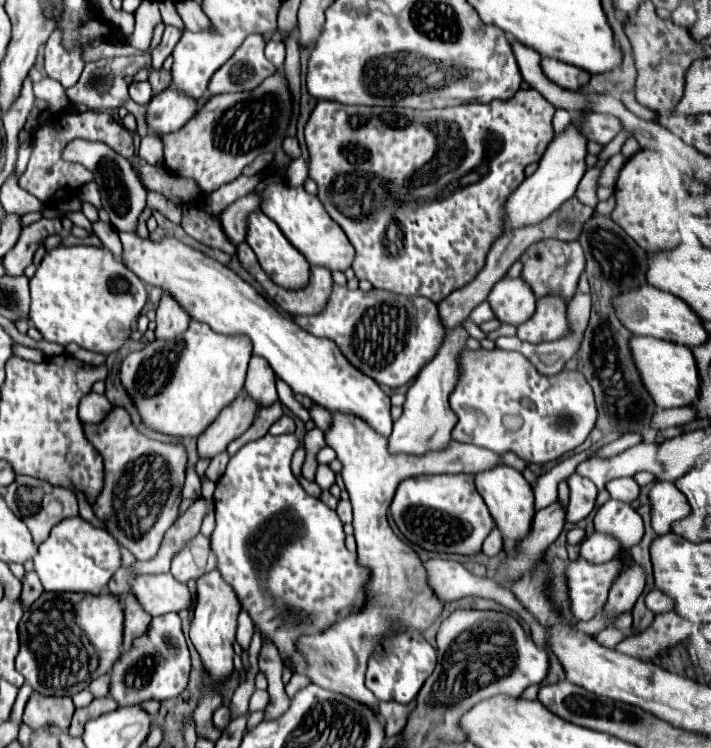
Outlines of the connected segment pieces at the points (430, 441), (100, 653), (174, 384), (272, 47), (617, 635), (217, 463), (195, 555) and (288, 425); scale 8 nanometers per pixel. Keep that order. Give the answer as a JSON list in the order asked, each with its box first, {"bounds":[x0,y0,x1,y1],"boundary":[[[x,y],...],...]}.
[{"bounds":[389,324,469,454],"boundary":[[[463,324],[449,328],[435,358],[419,370],[417,378],[411,382],[411,386],[407,390],[403,414],[393,424],[393,432],[389,436],[389,450],[391,452],[425,454],[431,450],[449,448],[451,430],[457,424],[457,416],[449,408],[449,394],[455,390],[455,384],[461,376],[459,362],[461,362],[461,354],[467,350],[467,340],[469,340],[469,332],[465,330]]]},{"bounds":[17,592,123,696],"boundary":[[[43,592],[31,604],[19,622],[21,650],[17,654],[17,672],[25,682],[43,696],[73,696],[85,690],[91,680],[107,674],[121,656],[123,644],[123,604],[107,594],[77,594],[77,592]]]},{"bounds":[121,322,251,438],"boundary":[[[191,322],[181,338],[175,340],[153,340],[141,350],[131,352],[121,364],[121,384],[129,398],[133,400],[141,422],[165,436],[177,438],[197,438],[201,436],[213,420],[219,416],[223,406],[231,404],[243,390],[247,364],[251,358],[251,344],[245,336],[223,336],[213,332],[207,324]]]},{"bounds":[265,42,285,66],"boundary":[[[267,42],[265,46],[265,56],[275,64],[275,66],[283,66],[283,60],[285,60],[285,46],[283,42]]]},{"bounds":[595,628,625,648],"boundary":[[[605,628],[603,632],[595,634],[595,640],[599,640],[599,644],[607,646],[607,648],[613,648],[617,642],[621,642],[625,638],[625,632],[621,630],[615,630],[615,628]]]},{"bounds":[203,452,229,482],"boundary":[[[223,452],[221,456],[215,456],[215,458],[211,460],[211,464],[209,464],[209,468],[207,468],[207,472],[205,472],[203,476],[205,476],[207,480],[211,480],[211,482],[217,482],[217,480],[223,476],[223,472],[225,472],[227,462],[229,462],[227,452]]]},{"bounds":[171,534,217,582],"boundary":[[[197,534],[171,562],[171,574],[179,582],[187,582],[191,578],[199,578],[207,572],[216,569],[217,560],[211,550],[210,539]]]},{"bounds":[269,416,295,434],"boundary":[[[281,416],[273,426],[271,426],[271,430],[269,430],[271,434],[291,434],[291,432],[295,432],[295,422],[293,422],[293,418],[289,418],[289,416]]]}]

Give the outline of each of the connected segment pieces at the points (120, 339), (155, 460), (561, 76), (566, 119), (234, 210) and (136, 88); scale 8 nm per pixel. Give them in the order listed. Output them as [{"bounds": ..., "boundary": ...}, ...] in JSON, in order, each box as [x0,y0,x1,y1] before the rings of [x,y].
[{"bounds":[29,246,147,354],"boundary":[[[57,246],[45,254],[35,276],[29,280],[31,288],[31,308],[29,320],[49,342],[67,346],[71,342],[79,344],[85,350],[111,354],[123,346],[129,338],[131,322],[139,316],[147,302],[147,292],[143,282],[111,252],[97,246]]]},{"bounds":[85,408,187,562],"boundary":[[[113,408],[107,420],[95,426],[85,426],[85,436],[103,456],[103,464],[105,464],[105,486],[93,504],[93,512],[101,520],[105,520],[105,524],[109,526],[109,532],[117,538],[117,542],[121,546],[127,546],[135,554],[137,560],[145,562],[155,558],[167,528],[171,528],[171,524],[177,520],[177,508],[181,502],[181,488],[185,482],[185,462],[187,462],[187,454],[183,446],[163,444],[139,434],[133,428],[127,410],[123,408]]]},{"bounds":[541,58,591,90],"boundary":[[[543,58],[541,68],[551,82],[555,82],[567,90],[581,90],[591,78],[591,74],[585,72],[583,68],[577,68],[573,64],[567,64],[567,62],[561,62],[555,58]]]},{"bounds":[553,110,571,134],"boundary":[[[557,110],[555,112],[555,118],[553,118],[553,128],[555,128],[555,134],[563,134],[565,128],[569,128],[571,124],[571,114],[565,112],[565,110]]]},{"bounds":[219,194,259,244],"boundary":[[[247,194],[239,200],[235,200],[219,218],[221,228],[225,236],[229,238],[231,244],[241,244],[245,240],[245,230],[247,230],[247,214],[259,208],[259,196],[257,194]]]},{"bounds":[129,82,153,104],"boundary":[[[131,82],[129,84],[129,96],[139,104],[147,104],[153,96],[151,84],[149,82]]]}]

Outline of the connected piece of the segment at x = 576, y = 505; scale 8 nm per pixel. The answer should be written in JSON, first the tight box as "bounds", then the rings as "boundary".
{"bounds":[567,472,597,523],"boundary":[[[577,472],[567,478],[569,490],[571,490],[571,500],[567,508],[567,522],[577,523],[583,518],[587,518],[595,507],[597,498],[597,488],[591,480],[579,476]]]}

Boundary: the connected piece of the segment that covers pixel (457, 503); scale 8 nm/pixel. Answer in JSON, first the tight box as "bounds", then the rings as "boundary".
{"bounds":[391,474,495,556],"boundary":[[[433,474],[433,476],[415,476],[415,478],[403,480],[399,484],[393,504],[391,504],[391,516],[397,524],[397,528],[401,530],[401,534],[409,542],[413,542],[425,550],[431,550],[431,552],[465,554],[465,556],[477,554],[481,550],[483,540],[489,536],[489,532],[495,526],[495,522],[489,514],[489,508],[485,506],[483,498],[475,490],[471,474]]]}

